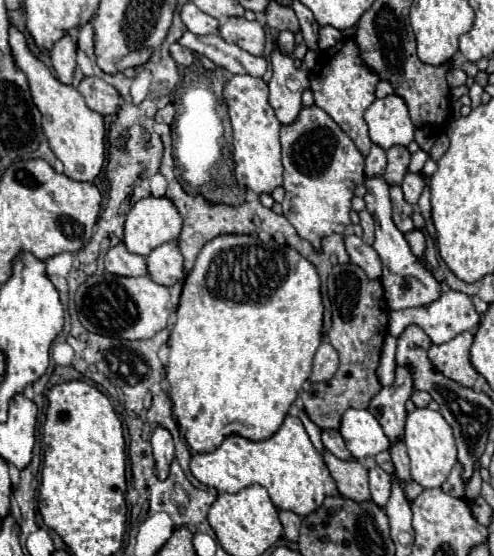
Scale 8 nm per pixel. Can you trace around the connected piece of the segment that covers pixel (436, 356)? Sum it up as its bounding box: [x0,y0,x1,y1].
[429,331,477,387]

